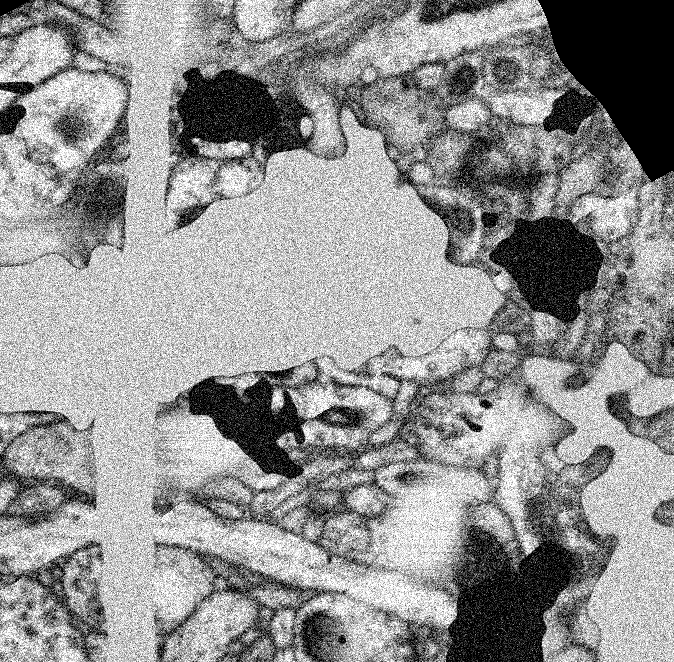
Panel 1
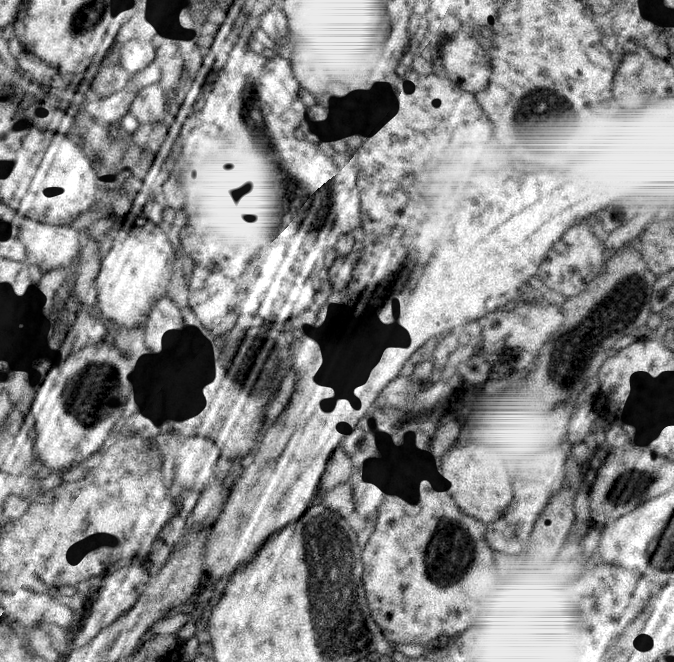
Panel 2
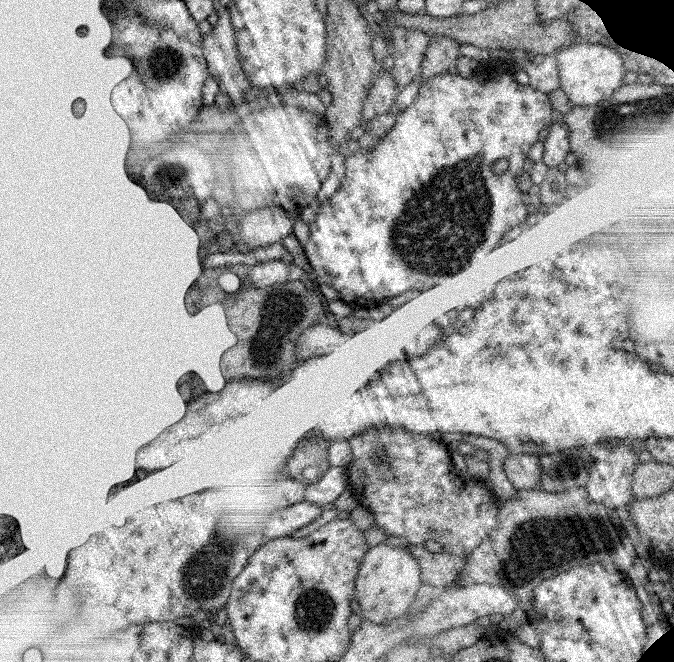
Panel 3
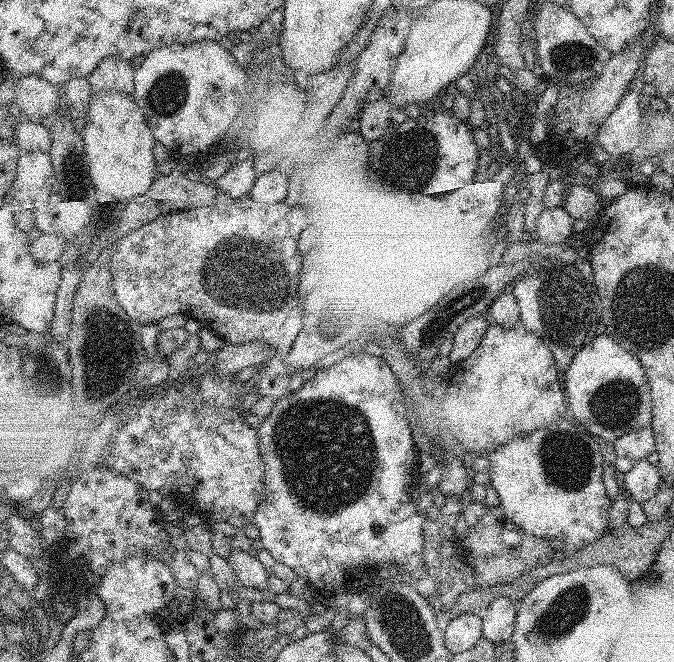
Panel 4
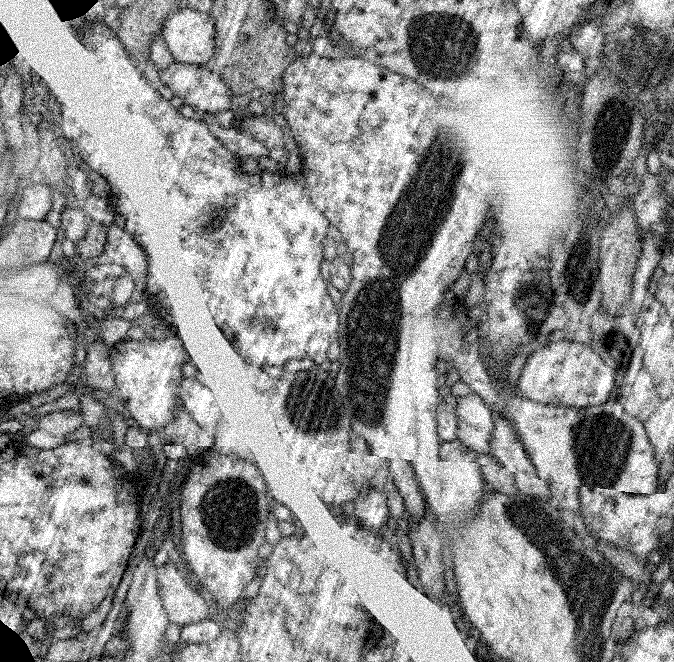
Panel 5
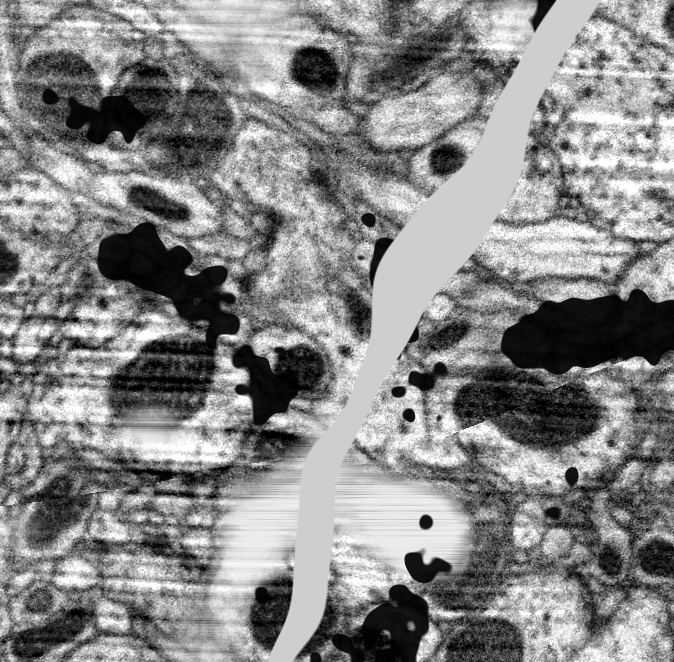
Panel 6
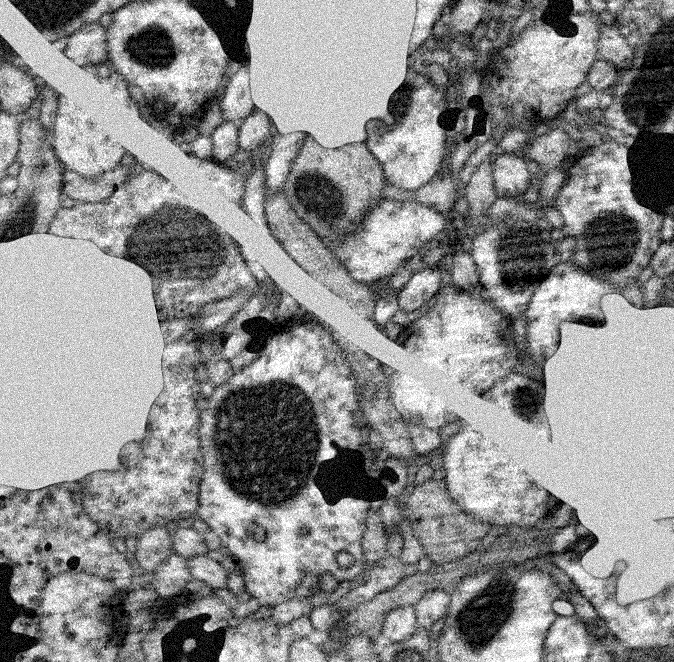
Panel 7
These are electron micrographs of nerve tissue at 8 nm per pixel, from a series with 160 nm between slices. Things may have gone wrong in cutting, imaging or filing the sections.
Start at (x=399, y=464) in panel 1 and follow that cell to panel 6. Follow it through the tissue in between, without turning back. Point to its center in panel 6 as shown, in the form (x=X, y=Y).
(x=183, y=209)

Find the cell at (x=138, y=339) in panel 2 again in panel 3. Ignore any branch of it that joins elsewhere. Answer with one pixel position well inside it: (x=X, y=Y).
(x=202, y=231)

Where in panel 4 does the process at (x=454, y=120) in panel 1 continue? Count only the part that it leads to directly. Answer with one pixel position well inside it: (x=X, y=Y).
(x=462, y=635)

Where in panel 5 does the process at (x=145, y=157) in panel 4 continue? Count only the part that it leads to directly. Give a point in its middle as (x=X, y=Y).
(x=567, y=374)

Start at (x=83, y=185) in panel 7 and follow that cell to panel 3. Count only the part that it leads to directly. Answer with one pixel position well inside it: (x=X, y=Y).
(x=438, y=568)

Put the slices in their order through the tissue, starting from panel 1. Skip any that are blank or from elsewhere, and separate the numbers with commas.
1, 6, 4, 7, 3, 2, 5

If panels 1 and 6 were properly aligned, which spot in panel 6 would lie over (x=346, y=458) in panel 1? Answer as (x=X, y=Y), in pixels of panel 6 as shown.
(x=274, y=255)

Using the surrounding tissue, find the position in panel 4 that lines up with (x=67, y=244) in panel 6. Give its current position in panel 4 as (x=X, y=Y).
(x=151, y=489)

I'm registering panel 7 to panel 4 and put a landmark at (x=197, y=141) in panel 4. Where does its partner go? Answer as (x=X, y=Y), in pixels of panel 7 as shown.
(x=180, y=89)

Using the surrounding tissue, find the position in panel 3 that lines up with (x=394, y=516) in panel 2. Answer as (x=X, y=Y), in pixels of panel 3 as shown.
(x=313, y=542)

